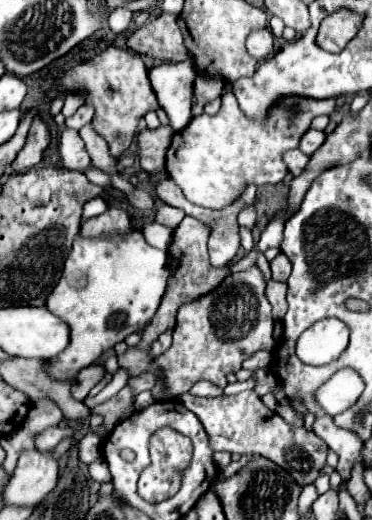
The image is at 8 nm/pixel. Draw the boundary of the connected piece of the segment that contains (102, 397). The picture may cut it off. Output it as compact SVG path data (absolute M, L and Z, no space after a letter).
M119 367L117 373L113 373L113 379L111 379L95 397L87 397L87 399L85 399L87 407L93 409L95 405L99 405L99 403L107 401L109 397L113 397L117 391L121 391L121 389L127 385L127 379L129 379L129 371L123 369L123 367Z

